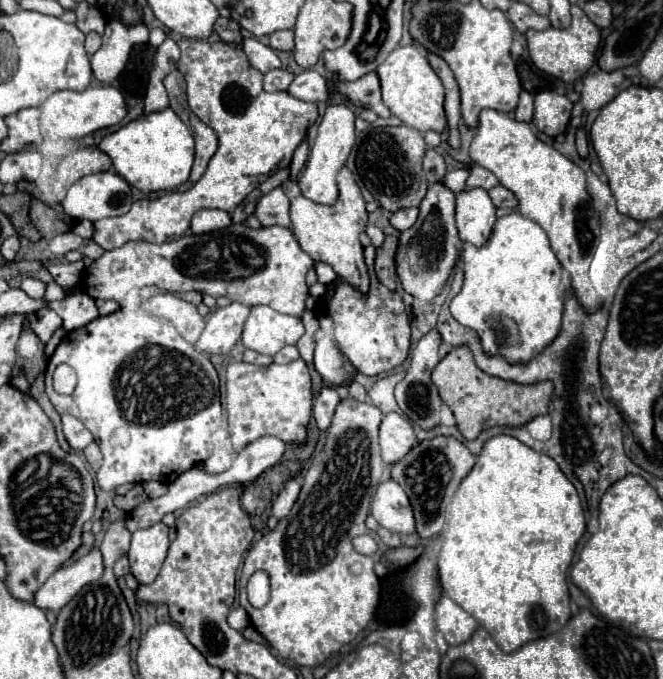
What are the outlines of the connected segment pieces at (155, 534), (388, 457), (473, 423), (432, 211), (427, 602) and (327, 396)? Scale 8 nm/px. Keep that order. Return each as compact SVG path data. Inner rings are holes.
M158 522L150 528L136 530L130 542L130 572L136 576L140 584L152 584L160 572L160 566L166 558L170 540L168 526Z
M390 412L382 418L380 424L380 448L382 448L382 460L388 464L394 464L410 452L410 448L416 442L414 428L408 418Z
M456 346L450 350L434 368L432 380L440 392L440 398L454 412L456 424L466 440L474 440L482 430L492 426L524 426L532 418L546 414L554 390L550 380L524 386L482 372L474 364L474 356L468 346Z
M436 182L428 188L422 204L418 220L406 232L400 232L398 252L396 252L396 274L404 292L412 294L420 302L432 302L444 288L452 268L456 266L462 240L458 238L458 228L454 220L454 192L448 190L442 182Z
M508 434L488 438L474 468L460 482L450 502L444 532L432 536L422 555L403 570L407 579L402 582L402 591L414 604L414 614L406 622L408 628L432 638L434 644L436 636L444 638L436 626L436 604L442 596L448 596L474 616L504 652L514 652L530 640L562 630L570 620L566 570L572 564L578 540L585 531L580 496L550 456L532 450Z
M324 386L322 392L318 394L318 398L314 400L314 418L316 418L316 426L324 432L330 422L332 422L332 416L334 416L334 410L340 402L340 396L334 388L330 386Z

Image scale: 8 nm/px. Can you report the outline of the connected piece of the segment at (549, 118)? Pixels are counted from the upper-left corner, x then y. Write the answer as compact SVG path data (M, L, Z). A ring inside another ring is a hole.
M544 90L534 96L534 120L532 124L548 134L558 136L566 130L566 124L572 114L572 102L554 90Z

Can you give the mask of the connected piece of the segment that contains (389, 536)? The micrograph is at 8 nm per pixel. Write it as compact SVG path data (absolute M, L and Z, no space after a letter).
M378 528L376 532L378 532L380 540L382 540L386 546L390 546L390 548L398 548L398 546L400 546L400 536L398 536L396 532L390 532L390 530L386 530L386 528Z

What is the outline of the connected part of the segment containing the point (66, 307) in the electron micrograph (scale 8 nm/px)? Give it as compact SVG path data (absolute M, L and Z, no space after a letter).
M72 292L68 298L60 302L50 302L48 304L62 320L64 320L64 330L76 330L86 326L90 320L98 318L98 308L94 298L86 296L86 292Z

